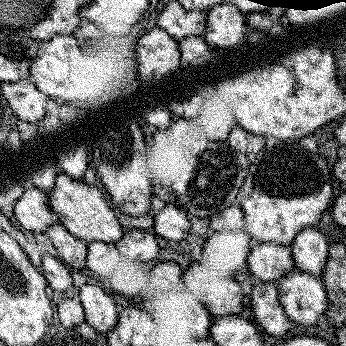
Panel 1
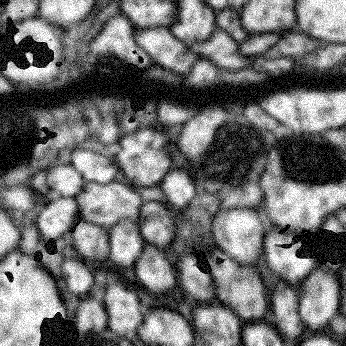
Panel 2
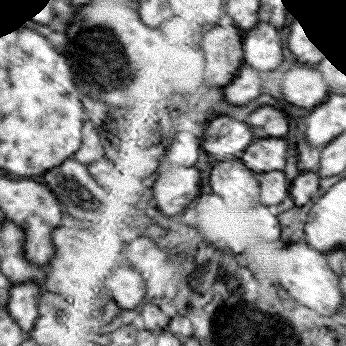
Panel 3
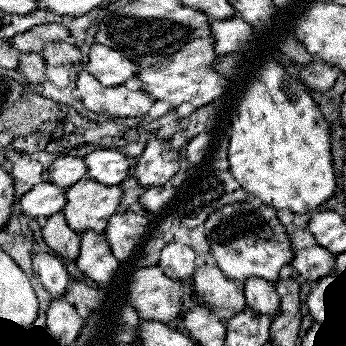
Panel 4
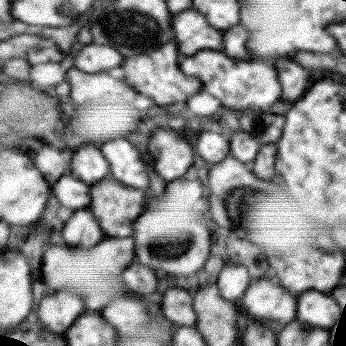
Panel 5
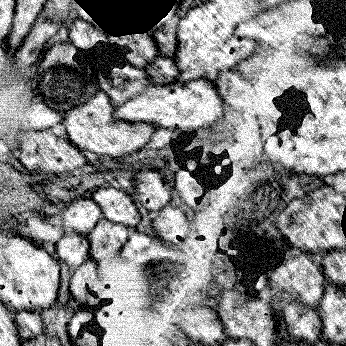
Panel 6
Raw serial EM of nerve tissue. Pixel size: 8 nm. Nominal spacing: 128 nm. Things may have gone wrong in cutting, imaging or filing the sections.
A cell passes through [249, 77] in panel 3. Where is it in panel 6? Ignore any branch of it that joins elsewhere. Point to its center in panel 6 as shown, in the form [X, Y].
[202, 325]

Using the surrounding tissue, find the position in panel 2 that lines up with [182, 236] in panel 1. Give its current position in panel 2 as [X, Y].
[186, 212]

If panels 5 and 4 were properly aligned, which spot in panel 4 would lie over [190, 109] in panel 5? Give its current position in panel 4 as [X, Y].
[200, 113]

